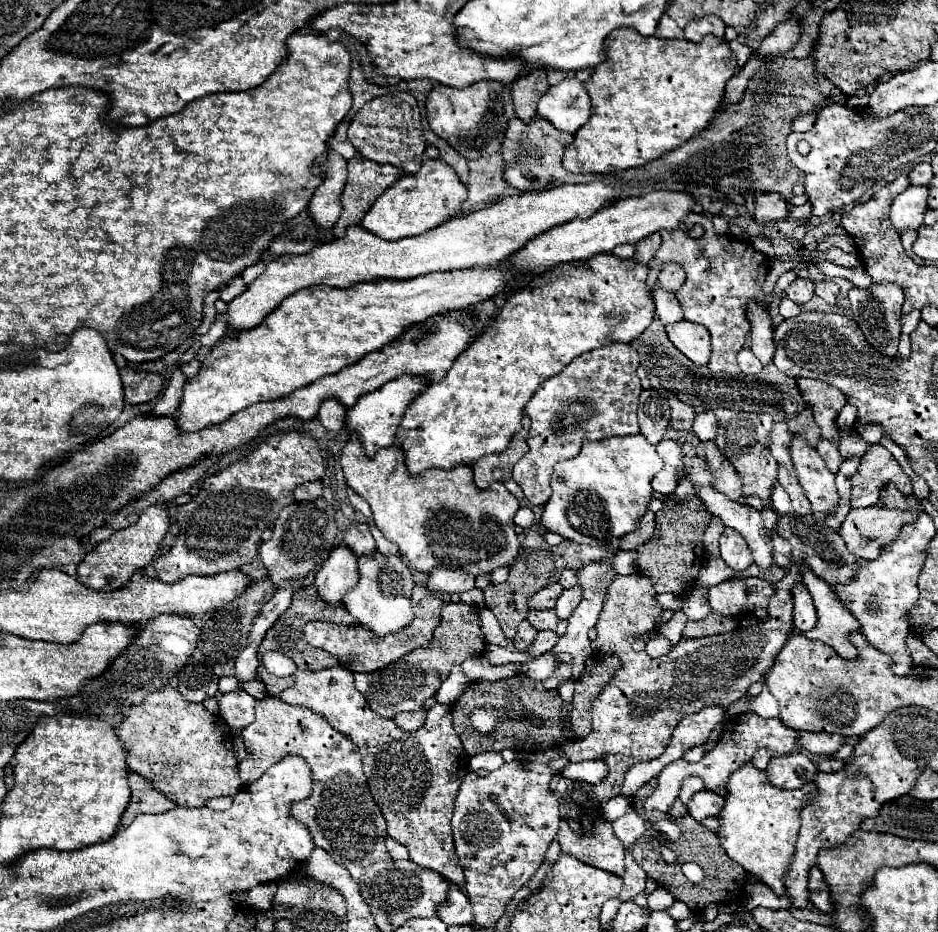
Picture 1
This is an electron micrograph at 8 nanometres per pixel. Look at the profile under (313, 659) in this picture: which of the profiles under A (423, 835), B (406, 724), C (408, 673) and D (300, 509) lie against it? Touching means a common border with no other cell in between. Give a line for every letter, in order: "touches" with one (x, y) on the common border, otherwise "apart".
A: touches (318, 670)
B: apart
C: apart
D: touches (277, 618)

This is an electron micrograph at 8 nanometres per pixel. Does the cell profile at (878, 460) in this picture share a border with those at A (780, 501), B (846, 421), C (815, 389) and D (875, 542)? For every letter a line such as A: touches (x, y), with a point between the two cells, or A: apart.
A: apart
B: apart
C: apart
D: touches (864, 507)

